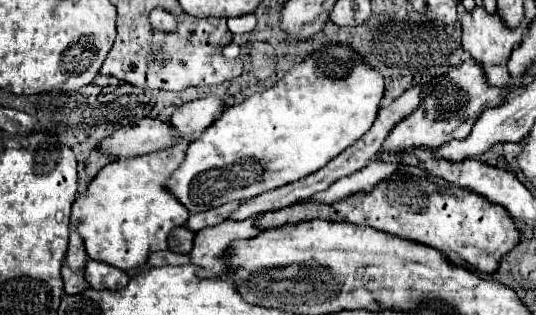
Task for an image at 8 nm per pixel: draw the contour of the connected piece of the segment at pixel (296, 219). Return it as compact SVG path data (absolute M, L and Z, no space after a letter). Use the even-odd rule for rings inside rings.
M396 172L384 182L378 184L368 194L352 194L334 204L292 204L282 210L262 214L256 224L264 230L280 228L284 224L300 224L312 220L328 220L328 222L350 222L358 226L370 226L374 230L400 236L404 240L412 240L418 244L426 244L438 252L442 252L454 266L466 270L480 270L490 274L498 268L500 258L510 252L520 234L514 226L514 220L508 212L498 206L490 204L476 192L470 190L446 190L438 188L436 184L428 182L422 172ZM394 190L394 202L388 200L388 192Z

